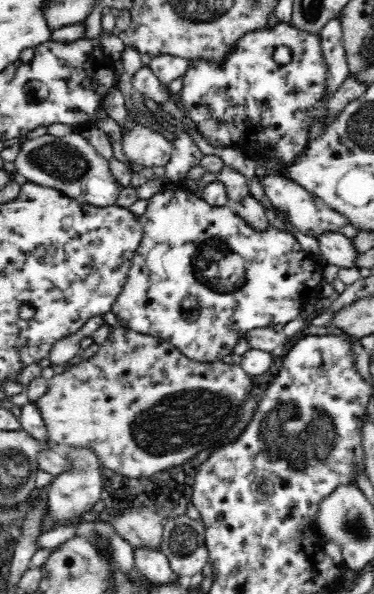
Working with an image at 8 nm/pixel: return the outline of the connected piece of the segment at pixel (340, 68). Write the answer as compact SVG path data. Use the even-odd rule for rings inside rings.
M342 17L331 19L324 28L320 29L319 35L323 58L327 60L327 99L329 99L335 95L335 91L341 87L341 83L344 83L349 75L349 62L347 62L345 44L343 44Z

